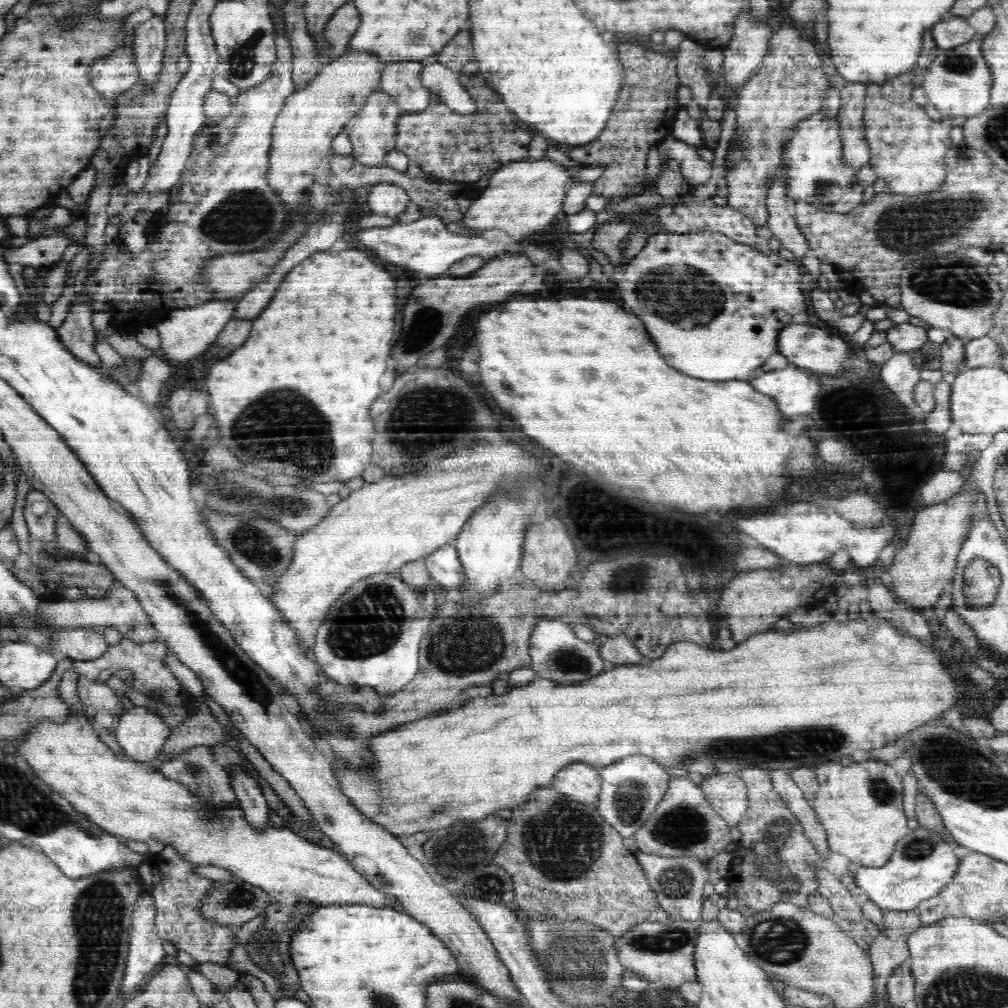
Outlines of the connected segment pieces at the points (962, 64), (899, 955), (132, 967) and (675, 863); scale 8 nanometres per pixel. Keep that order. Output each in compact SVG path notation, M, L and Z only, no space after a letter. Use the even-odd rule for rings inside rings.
M974 41L948 50L939 49L921 80L928 103L946 120L948 116L974 117L989 108L992 83L992 73L982 56L981 44Z
M883 910L885 932L877 938L868 939L870 946L869 956L874 970L874 986L876 986L876 997L882 1001L887 999L887 982L895 969L908 962L908 936L922 926L919 914L916 910Z
M144 892L134 906L131 920L130 946L126 972L122 979L122 994L132 994L146 975L164 960L167 954L155 926L155 904L151 893Z
M640 850L632 852L636 854L640 867L644 869L648 882L656 894L660 907L666 911L672 920L700 921L703 909L702 896L704 886L708 881L708 862L696 857L661 857L653 854L646 854Z

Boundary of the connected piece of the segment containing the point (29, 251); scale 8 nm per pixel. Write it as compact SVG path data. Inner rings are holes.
M56 232L49 237L37 236L36 240L25 246L4 249L4 259L10 265L40 267L58 261L72 244L72 237L68 233Z

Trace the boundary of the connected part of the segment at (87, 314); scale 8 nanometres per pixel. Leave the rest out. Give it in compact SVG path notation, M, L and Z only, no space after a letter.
M84 288L84 296L71 303L56 333L58 333L58 339L64 343L72 355L88 365L102 369L100 357L94 350L94 345L98 341L96 341L95 329L92 325L92 314L94 311Z

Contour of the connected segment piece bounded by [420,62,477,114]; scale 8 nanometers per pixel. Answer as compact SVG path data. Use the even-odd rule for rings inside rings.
M439 62L426 65L420 73L422 86L438 96L456 113L472 114L477 112L474 98L459 83L459 71L450 70Z

